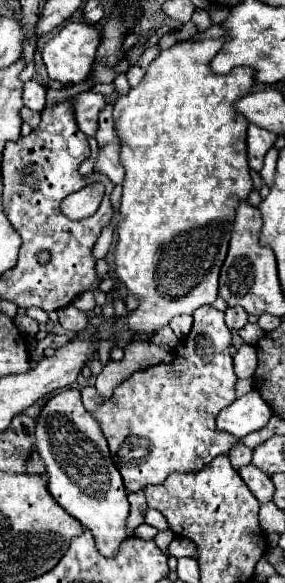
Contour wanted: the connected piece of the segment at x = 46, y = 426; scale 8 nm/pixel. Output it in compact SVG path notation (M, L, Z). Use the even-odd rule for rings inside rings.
M65 388L57 392L41 410L37 418L37 450L47 466L49 492L73 518L77 518L87 530L93 532L97 550L111 558L119 552L119 546L133 536L127 530L129 502L119 470L111 462L109 446L99 430L99 424L83 408L81 392Z

